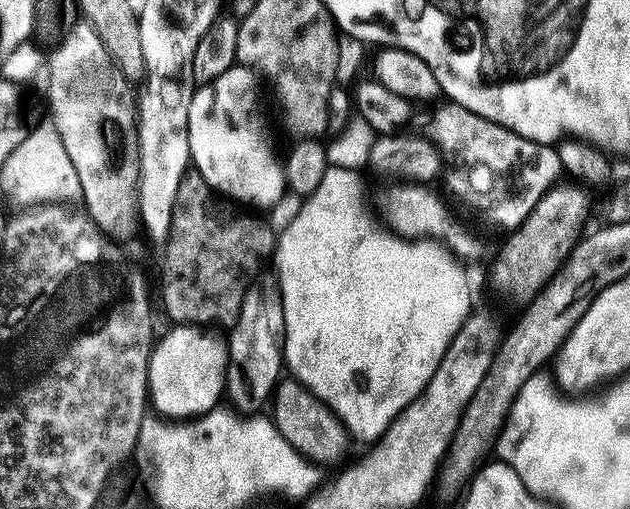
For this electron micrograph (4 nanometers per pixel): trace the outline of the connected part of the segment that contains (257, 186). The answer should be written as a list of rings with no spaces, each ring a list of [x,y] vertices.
[[[235,64],[208,85],[199,87],[192,95],[189,110],[191,165],[195,173],[203,176],[213,191],[229,194],[229,199],[252,208],[272,206],[286,193],[285,167],[281,159],[276,159],[264,131],[256,103],[256,82],[253,71]]]

